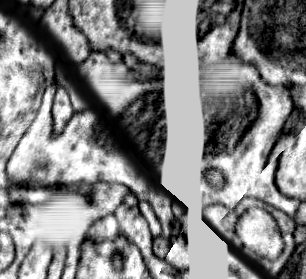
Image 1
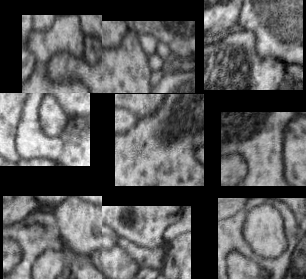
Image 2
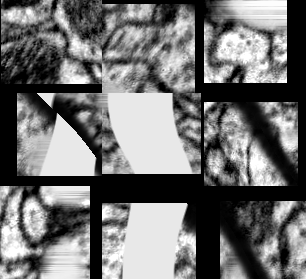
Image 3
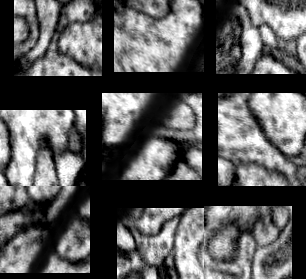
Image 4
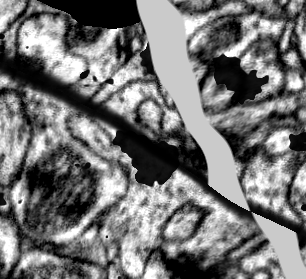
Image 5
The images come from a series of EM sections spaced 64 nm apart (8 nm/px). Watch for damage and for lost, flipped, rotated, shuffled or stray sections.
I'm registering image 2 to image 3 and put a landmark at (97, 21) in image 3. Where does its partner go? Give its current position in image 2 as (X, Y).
(294, 13)

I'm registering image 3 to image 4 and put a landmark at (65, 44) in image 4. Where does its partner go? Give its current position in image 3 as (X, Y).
(113, 48)

